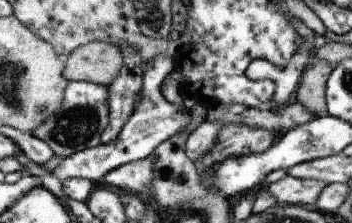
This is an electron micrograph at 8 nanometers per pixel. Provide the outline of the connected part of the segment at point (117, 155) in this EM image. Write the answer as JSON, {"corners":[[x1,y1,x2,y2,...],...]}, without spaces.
{"corners":[[155,56,147,68,144,68,143,86,140,94,139,103,136,104,134,113,129,118,129,122,123,126,121,134,117,140,109,144,100,143,99,146,88,148,68,156,51,172,55,178,60,181,67,178,83,178,90,181,99,181,108,172,119,168,121,165,146,159,152,152,165,140,171,138,178,132,186,130,191,122,191,112,185,107,183,110,173,106,169,100,164,97,160,86,165,78,174,70,173,58,169,56]]}

